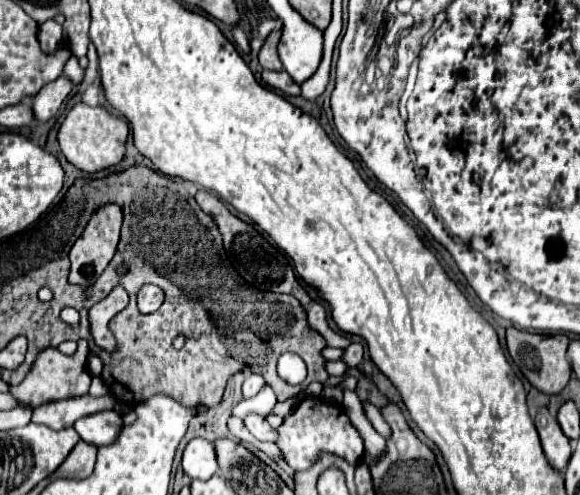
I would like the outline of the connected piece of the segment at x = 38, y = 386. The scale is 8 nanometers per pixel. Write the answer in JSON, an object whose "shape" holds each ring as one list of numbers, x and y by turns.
{"shape":[[80,343,76,355,68,357,68,355,62,355,58,349,44,349,32,371,26,375,26,379,16,387,16,399,20,403,24,403,26,407,38,407,42,403,48,403,48,401,58,401,58,399,66,399,66,397,78,397,78,395,86,395,88,393,88,387,90,387,90,381,92,381,92,375,90,371,86,369,86,355,88,355,88,349,84,343]]}

